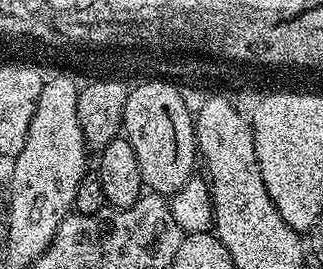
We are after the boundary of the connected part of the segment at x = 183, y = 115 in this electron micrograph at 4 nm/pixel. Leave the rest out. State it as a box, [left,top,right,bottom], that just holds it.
[122,78,197,198]

